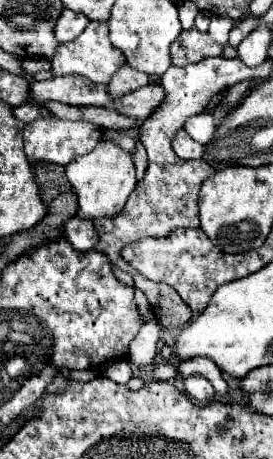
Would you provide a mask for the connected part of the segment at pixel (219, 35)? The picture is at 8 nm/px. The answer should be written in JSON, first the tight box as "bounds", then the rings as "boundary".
{"bounds":[208,17,234,47],"boundary":[[[212,17],[212,23],[210,23],[208,33],[210,33],[210,37],[212,37],[218,45],[226,47],[226,43],[228,43],[228,33],[230,33],[232,27],[234,27],[234,25],[232,25],[232,19],[228,19],[228,17]]]}

